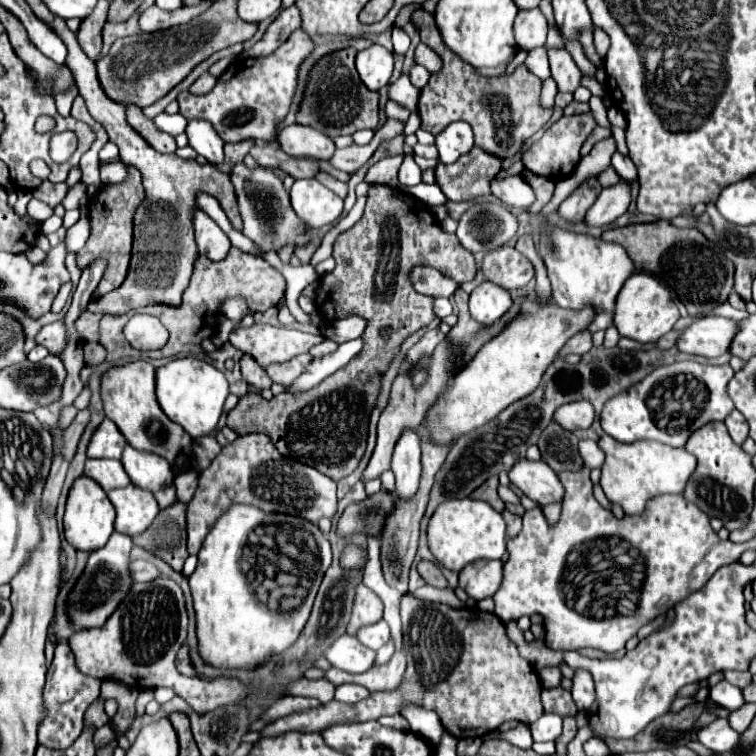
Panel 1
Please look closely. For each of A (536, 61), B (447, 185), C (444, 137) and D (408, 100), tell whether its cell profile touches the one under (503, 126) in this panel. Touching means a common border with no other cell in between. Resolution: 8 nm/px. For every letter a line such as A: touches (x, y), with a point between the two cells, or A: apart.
A: touches (531, 73)
B: touches (488, 153)
C: touches (453, 122)
D: touches (418, 99)

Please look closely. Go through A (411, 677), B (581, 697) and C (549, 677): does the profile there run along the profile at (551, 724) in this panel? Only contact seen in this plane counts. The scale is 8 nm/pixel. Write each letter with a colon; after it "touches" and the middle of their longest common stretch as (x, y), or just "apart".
A: touches (537, 718)
B: apart
C: apart

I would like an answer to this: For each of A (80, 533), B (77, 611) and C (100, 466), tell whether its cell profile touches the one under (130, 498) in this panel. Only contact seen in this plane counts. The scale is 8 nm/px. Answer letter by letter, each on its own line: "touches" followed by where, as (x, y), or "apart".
A: touches (114, 509)
B: touches (123, 533)
C: touches (119, 487)

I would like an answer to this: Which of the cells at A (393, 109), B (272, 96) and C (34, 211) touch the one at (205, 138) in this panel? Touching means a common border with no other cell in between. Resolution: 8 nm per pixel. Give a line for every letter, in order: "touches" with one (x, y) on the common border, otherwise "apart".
A: apart
B: touches (211, 125)
C: apart

